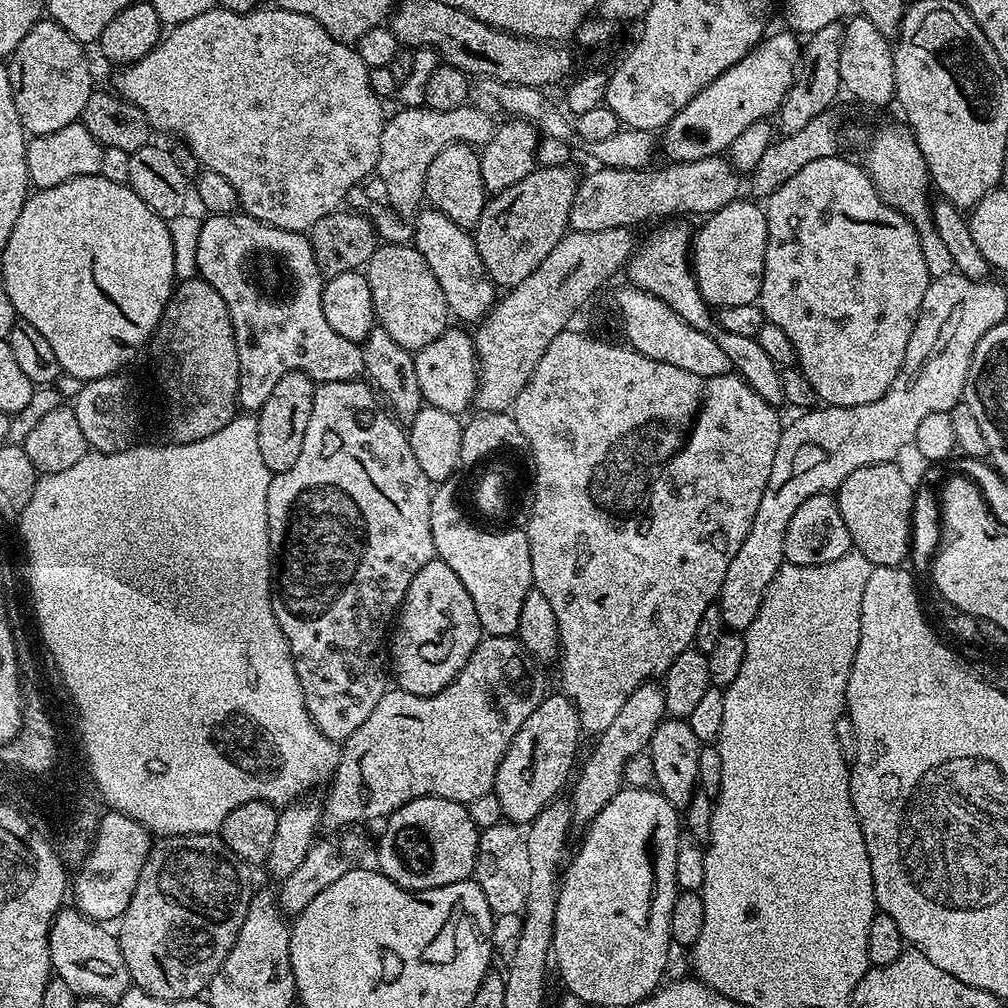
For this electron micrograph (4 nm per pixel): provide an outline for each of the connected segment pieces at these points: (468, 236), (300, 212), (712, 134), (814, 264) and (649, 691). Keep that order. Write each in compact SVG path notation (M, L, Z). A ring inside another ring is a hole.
M428 206L416 217L416 229L411 238L411 243L426 258L426 266L438 278L438 286L442 286L442 294L446 294L448 311L453 317L460 320L483 320L493 304L498 299L498 289L488 279L488 271L480 255L476 253L476 242L473 233L467 228L450 222L437 208Z
M213 6L209 12L198 14L198 18L190 18L190 22L182 22L175 25L171 29L172 32L163 37L160 43L154 46L154 50L150 50L150 54L143 56L141 60L133 60L131 64L121 67L120 72L116 76L116 88L114 87L115 95L119 96L121 100L127 100L128 103L133 104L138 110L142 110L142 114L146 114L148 119L149 129L160 132L169 132L172 136L181 136L182 139L188 143L187 151L192 154L196 160L199 161L204 168L214 170L218 174L222 174L222 178L226 178L226 182L230 182L230 186L234 186L234 190L240 199L240 208L243 209L247 215L252 216L256 220L262 220L266 224L273 224L275 228L282 230L290 230L291 232L307 233L318 222L318 218L326 218L326 214L337 211L347 201L348 191L356 184L368 177L374 170L374 166L380 157L380 139L382 138L382 130L384 129L384 122L386 119L386 111L380 105L380 100L376 97L376 92L372 89L373 73L366 66L366 62L362 62L362 58L356 53L355 47L350 44L343 44L334 38L330 38L330 34L326 34L326 30L322 30L322 26L318 22L314 22L314 18L310 18L306 14L294 14L294 10L286 10L279 6L273 8L260 8L257 12L231 12L228 8L220 8L220 6Z
M791 31L765 35L730 70L718 74L662 130L662 152L672 162L694 162L707 156L727 153L728 147L750 126L759 120L768 120L779 113L782 102L788 97L800 61L801 41Z
M837 154L807 163L798 174L794 175L794 178L783 182L782 186L767 196L763 209L768 227L768 245L764 259L764 281L760 287L758 301L764 311L765 321L778 326L778 330L783 330L786 338L794 342L796 364L816 392L817 401L834 408L866 406L866 402L878 402L878 398L882 398L882 394L890 390L894 378L898 378L902 370L902 362L906 358L906 342L910 342L910 334L914 334L922 298L926 298L930 279L926 270L926 258L922 258L920 235L916 233L915 226L880 197L874 182L859 163L851 164L850 161L843 160L842 156Z
M649 682L638 686L638 690L634 690L630 698L626 698L614 722L610 722L610 726L606 726L606 730L595 737L596 745L593 746L592 753L585 760L583 757L575 773L574 783L571 785L572 796L570 795L573 829L587 830L594 818L602 814L602 806L606 806L606 802L610 802L610 798L614 798L614 794L625 787L626 764L647 749L654 730L665 716L664 689L659 683Z

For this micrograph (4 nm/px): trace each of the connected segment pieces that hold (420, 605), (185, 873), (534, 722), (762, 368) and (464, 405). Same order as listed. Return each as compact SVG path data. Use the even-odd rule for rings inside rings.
M434 558L414 574L414 582L410 582L395 617L390 632L391 675L404 692L419 696L438 694L466 666L481 639L478 610L474 610L462 578L446 562Z
M198 834L197 836L165 836L157 839L152 845L146 858L146 866L142 866L142 874L138 874L138 886L134 890L134 898L130 898L130 906L126 906L124 915L119 921L118 939L122 958L126 962L129 981L135 987L140 988L146 994L163 1000L191 1000L199 997L208 987L208 983L218 974L224 959L230 954L230 950L236 945L238 930L242 930L242 922L248 913L248 904L252 901L254 887L252 888L252 876L249 865L237 858L224 841L216 834Z
M563 694L545 695L543 702L534 710L534 714L530 714L530 718L526 718L526 722L522 722L522 730L518 730L518 734L514 734L514 738L498 766L494 795L502 806L505 821L517 826L527 826L547 804L551 804L563 793L560 791L563 790L564 783L566 783L566 788L578 764L576 751L580 748L580 739L582 739L582 733L578 710L572 705L571 700Z
M664 222L661 228L656 228L645 240L639 241L638 247L632 253L632 257L626 265L626 273L630 279L631 287L641 288L644 292L654 294L678 314L694 330L702 330L710 333L714 342L726 350L726 358L730 358L735 375L746 381L767 404L780 406L785 403L782 386L780 385L781 369L766 354L760 352L760 347L755 338L741 338L738 334L730 334L722 330L719 326L714 327L713 309L704 301L702 294L696 285L696 279L692 276L692 266L690 263L690 249L692 246L693 233L688 232L684 224L674 224L678 222Z
M449 326L430 346L415 353L418 370L418 386L422 386L422 394L427 407L464 414L473 407L478 383L478 361L476 345L473 337L468 336L460 326Z

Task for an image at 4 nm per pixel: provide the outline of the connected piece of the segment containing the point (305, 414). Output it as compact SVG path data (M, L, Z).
M304 372L282 374L278 378L278 386L274 386L270 398L260 409L258 422L258 451L262 453L262 462L273 474L290 470L302 450L302 438L306 438L306 426L310 422L310 410L314 406L314 394L317 383Z

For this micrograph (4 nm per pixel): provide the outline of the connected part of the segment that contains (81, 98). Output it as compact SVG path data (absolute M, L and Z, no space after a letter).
M41 18L7 57L14 110L18 110L18 118L29 137L54 134L54 130L62 130L83 117L86 102L94 91L92 68L84 52L87 52L85 45L61 24L51 18Z

